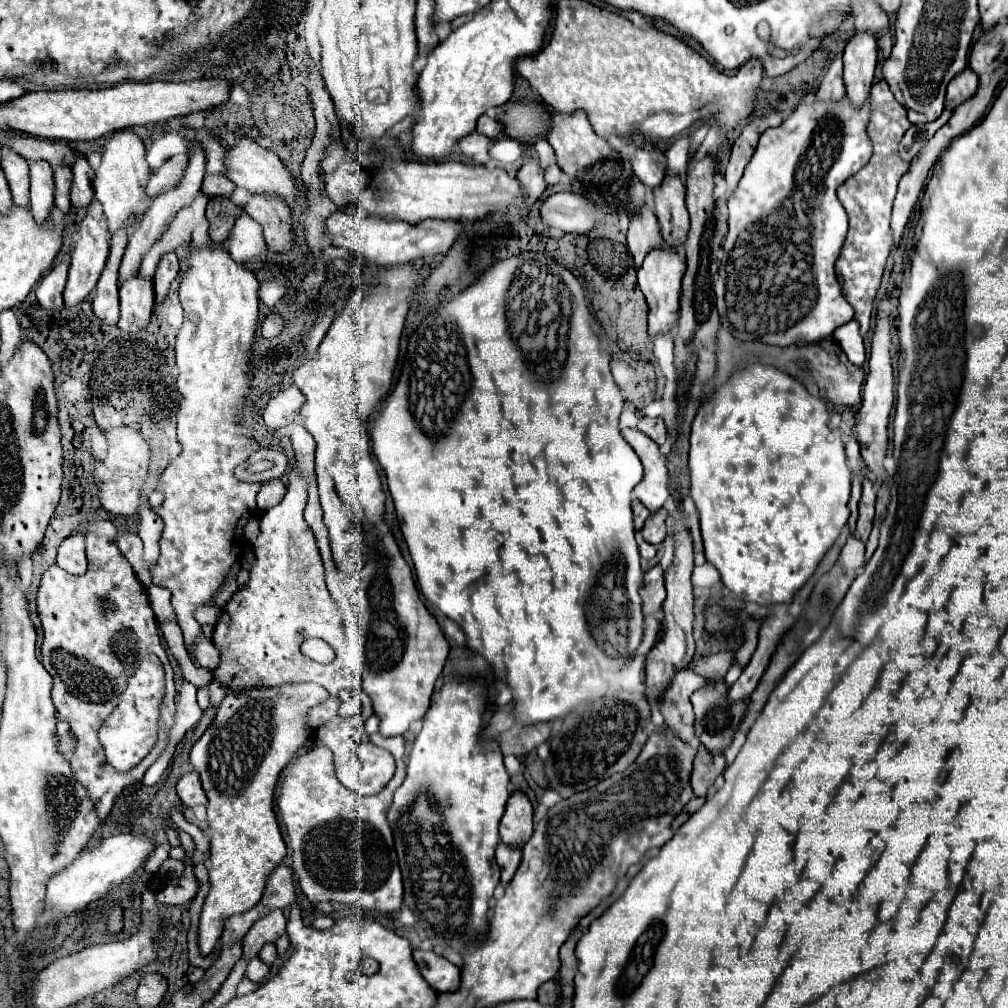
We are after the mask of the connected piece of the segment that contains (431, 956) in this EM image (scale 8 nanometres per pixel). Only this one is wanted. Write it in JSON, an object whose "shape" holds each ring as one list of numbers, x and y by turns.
{"shape":[[415,950,413,958,423,974,423,978,437,990,437,992,455,992,461,986,461,968,445,960,435,952]]}

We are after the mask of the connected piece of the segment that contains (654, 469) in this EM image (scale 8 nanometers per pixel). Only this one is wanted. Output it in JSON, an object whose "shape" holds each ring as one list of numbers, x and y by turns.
{"shape":[[623,428,621,434,645,466,645,476,633,492,651,512,657,512,669,498,669,474,665,466,665,456,661,454,659,446,637,428]]}

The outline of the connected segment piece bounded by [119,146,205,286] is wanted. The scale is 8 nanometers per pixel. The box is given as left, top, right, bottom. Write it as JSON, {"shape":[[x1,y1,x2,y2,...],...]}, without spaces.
{"shape":[[195,146,193,152,191,152,189,166,187,166,187,170,185,170,185,174,183,174,181,184,179,184,177,188,167,190,167,192,159,194,157,198,153,198,153,204,151,204,149,212,139,220,139,224,135,226,135,230,129,234,127,250,125,250,125,256,123,256,123,262,121,262,121,268,119,268,119,286,121,286,127,278,135,276,135,272,139,272,139,268,141,268,141,260,143,260,143,256,149,252,149,248,151,248,151,246,163,236,163,232,169,228,169,224,173,222,173,218,177,216,177,212,193,202,193,198,195,198,195,196,199,194,199,190,201,190,203,176,205,176,205,152,203,152,199,146]]}

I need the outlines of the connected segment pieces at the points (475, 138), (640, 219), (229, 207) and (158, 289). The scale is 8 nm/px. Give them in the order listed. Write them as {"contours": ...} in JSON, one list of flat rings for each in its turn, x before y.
{"contours":[[[471,132,471,136,465,136,463,140,459,140,457,148,469,160,473,160,477,164,487,164,489,162,489,152,487,152,489,144,491,144,489,138,485,138,483,134]],[[641,206,637,216,631,218,627,232,627,248,633,256,635,268,641,268,651,248,661,248,661,246,663,246,663,238,659,232,659,222,647,206]],[[215,198,215,200,209,200,207,204,207,220,209,220,209,238,211,242,225,242,237,216,239,216,239,208,233,206,231,200,221,200,221,198]],[[165,254,159,262,159,268,157,268,157,274,155,274,155,280,153,280,153,284,155,284,155,302,159,300,159,304,161,304,167,298,169,288,175,282,177,274,179,274,179,262,177,262,175,254]]]}

